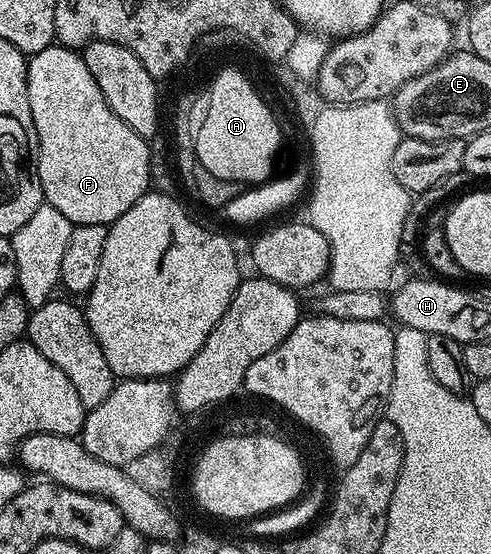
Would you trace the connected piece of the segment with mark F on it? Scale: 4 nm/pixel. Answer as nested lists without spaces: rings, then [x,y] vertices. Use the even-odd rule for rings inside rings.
[[[52,46],[34,53],[27,61],[27,93],[35,127],[39,177],[46,203],[65,214],[65,218],[75,226],[109,226],[147,195],[153,184],[148,141],[125,126],[117,114],[113,114],[109,102],[105,102],[105,94],[101,94],[101,86],[97,86],[93,74],[89,74],[89,66],[85,66],[82,55],[76,49]]]

